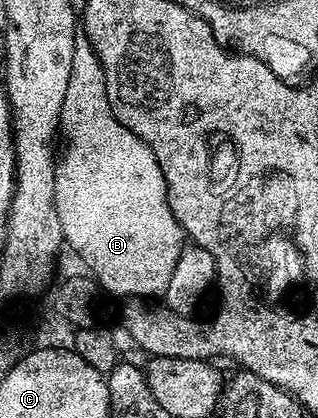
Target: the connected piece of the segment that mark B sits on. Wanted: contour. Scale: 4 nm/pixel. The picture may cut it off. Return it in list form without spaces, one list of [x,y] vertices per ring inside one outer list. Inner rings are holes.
[[[80,38],[76,41],[76,49],[74,50],[74,66],[72,67],[72,73],[70,74],[70,82],[68,83],[68,89],[66,90],[66,98],[64,99],[64,105],[62,106],[62,114],[60,115],[60,126],[59,131],[62,133],[63,139],[64,136],[68,139],[68,145],[64,148],[64,156],[62,152],[62,159],[58,164],[58,171],[56,173],[56,209],[58,210],[58,218],[62,222],[62,230],[64,231],[64,239],[66,241],[67,247],[70,249],[73,248],[74,251],[77,252],[78,255],[81,256],[82,259],[88,263],[87,271],[91,273],[93,277],[98,281],[99,287],[103,289],[105,293],[113,292],[114,295],[120,296],[119,298],[129,298],[129,297],[145,297],[145,298],[155,298],[159,297],[161,293],[163,293],[164,289],[168,287],[168,283],[170,282],[170,274],[174,274],[174,266],[178,262],[178,258],[180,257],[181,252],[184,251],[186,244],[186,233],[184,231],[184,227],[178,223],[176,220],[176,215],[172,212],[172,207],[168,204],[168,184],[164,181],[164,172],[160,168],[160,163],[158,162],[158,158],[153,154],[150,150],[150,146],[146,142],[142,142],[142,138],[138,138],[133,134],[129,128],[126,126],[122,126],[122,122],[118,122],[118,118],[114,114],[114,110],[110,106],[110,98],[106,94],[106,82],[104,81],[104,71],[102,70],[102,66],[100,65],[100,59],[98,58],[98,54],[92,48],[92,43],[88,41],[87,38]]]

